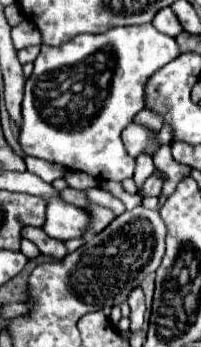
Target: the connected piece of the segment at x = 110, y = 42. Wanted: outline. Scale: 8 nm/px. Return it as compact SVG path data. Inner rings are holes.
M139 24L139 26L121 26L121 28L111 28L105 34L79 34L73 40L65 42L61 48L57 46L41 46L41 54L35 60L35 70L33 74L27 78L25 84L25 98L23 98L23 128L21 128L21 148L27 156L35 156L41 160L49 160L49 162L57 162L69 170L77 170L77 172L85 172L97 180L115 180L121 182L125 178L133 178L135 172L135 158L127 154L123 142L121 142L121 130L145 108L145 84L149 80L149 76L153 76L159 68L163 68L165 64L169 64L171 60L175 60L179 56L179 46L175 42L175 38L165 36L161 32L157 32L153 28L153 24Z

